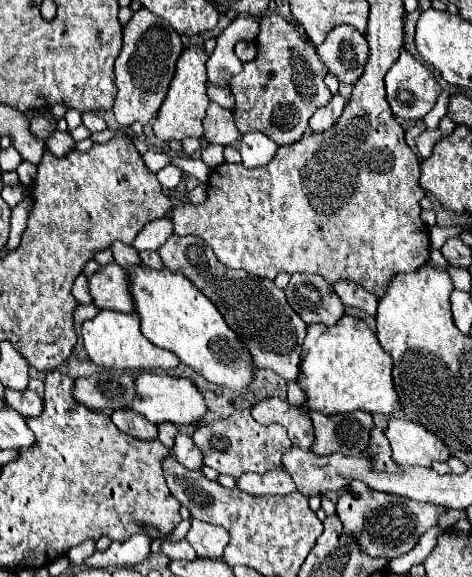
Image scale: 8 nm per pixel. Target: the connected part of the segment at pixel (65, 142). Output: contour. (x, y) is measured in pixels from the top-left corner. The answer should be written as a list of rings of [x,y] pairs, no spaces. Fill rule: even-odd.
[[[54,130],[54,134],[50,138],[46,138],[46,148],[54,154],[54,156],[66,156],[68,152],[74,150],[74,140],[70,136],[70,132],[58,132]]]

